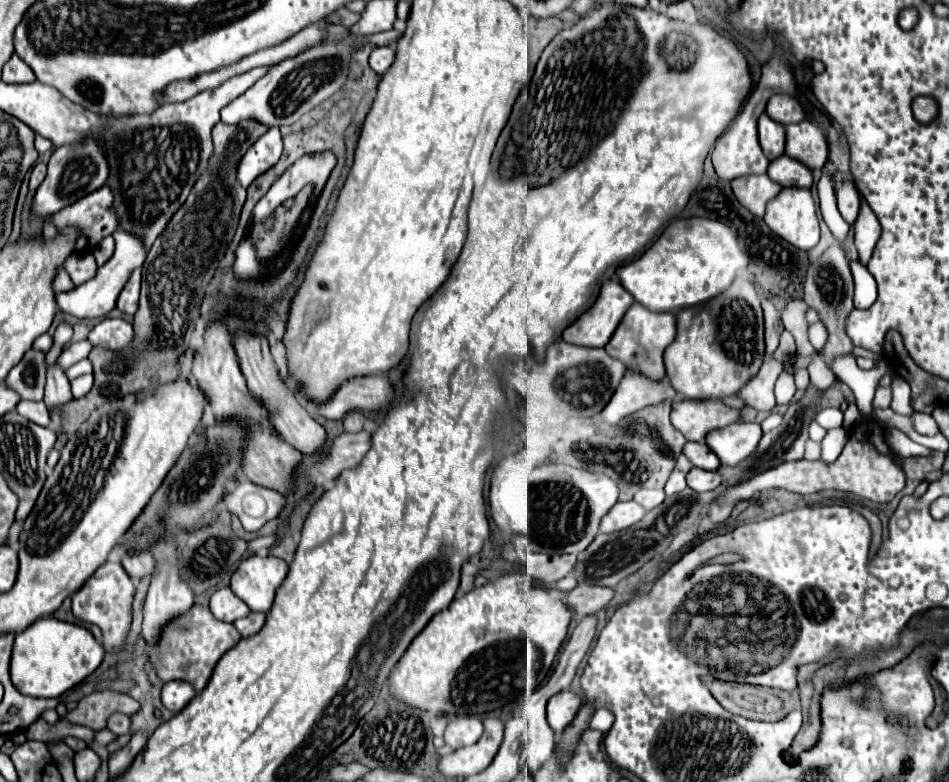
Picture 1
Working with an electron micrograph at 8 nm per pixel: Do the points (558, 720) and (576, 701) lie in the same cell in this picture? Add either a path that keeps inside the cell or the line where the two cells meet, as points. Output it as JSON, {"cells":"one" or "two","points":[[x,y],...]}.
{"cells":"one","points":[[559,711]]}

